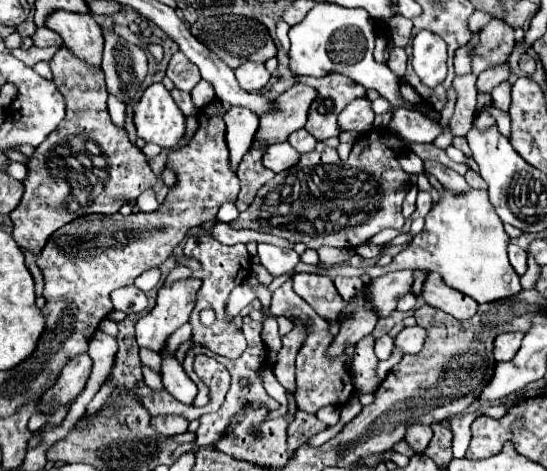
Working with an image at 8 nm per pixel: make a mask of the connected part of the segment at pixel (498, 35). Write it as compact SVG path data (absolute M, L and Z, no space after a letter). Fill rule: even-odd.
M492 19L480 31L480 43L472 53L472 73L478 75L488 67L506 63L514 43L514 27L502 19Z

